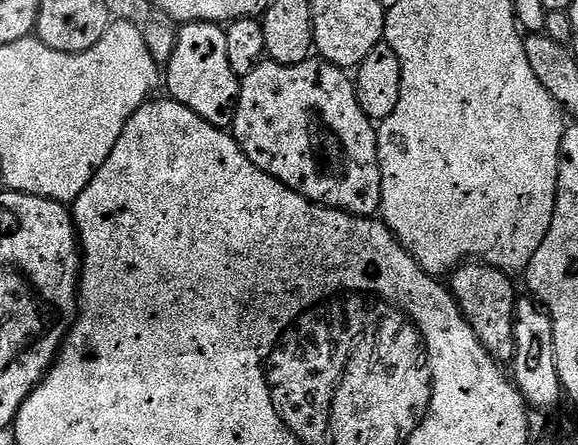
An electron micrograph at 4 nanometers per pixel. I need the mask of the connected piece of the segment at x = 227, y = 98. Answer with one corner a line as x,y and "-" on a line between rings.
189,22
178,27
171,59
165,62
165,86
170,101
197,112
201,120
220,128
235,125
235,104
239,101
241,79
229,68
229,55
225,49
226,29
213,22

